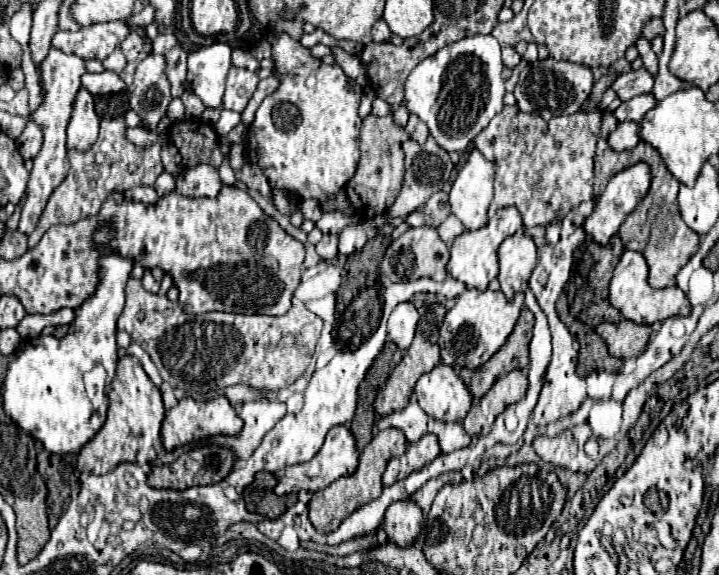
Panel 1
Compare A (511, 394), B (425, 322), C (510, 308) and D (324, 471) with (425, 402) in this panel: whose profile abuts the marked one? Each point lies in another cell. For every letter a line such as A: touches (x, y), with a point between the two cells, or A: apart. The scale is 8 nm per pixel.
A: touches (467, 411)
B: touches (424, 374)
C: touches (449, 365)
D: apart

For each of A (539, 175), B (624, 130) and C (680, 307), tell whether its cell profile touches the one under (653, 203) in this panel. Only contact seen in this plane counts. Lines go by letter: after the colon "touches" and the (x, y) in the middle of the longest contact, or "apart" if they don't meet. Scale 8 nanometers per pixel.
A: touches (592, 168)
B: touches (622, 150)
C: touches (648, 270)

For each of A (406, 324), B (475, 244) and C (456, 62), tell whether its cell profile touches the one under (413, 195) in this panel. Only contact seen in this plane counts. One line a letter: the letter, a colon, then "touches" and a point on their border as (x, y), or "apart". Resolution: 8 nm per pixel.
A: apart
B: apart
C: touches (438, 144)

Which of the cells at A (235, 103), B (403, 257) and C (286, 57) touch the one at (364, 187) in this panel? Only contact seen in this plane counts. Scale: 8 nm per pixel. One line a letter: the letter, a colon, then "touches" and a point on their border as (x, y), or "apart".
A: apart
B: apart
C: touches (359, 155)

